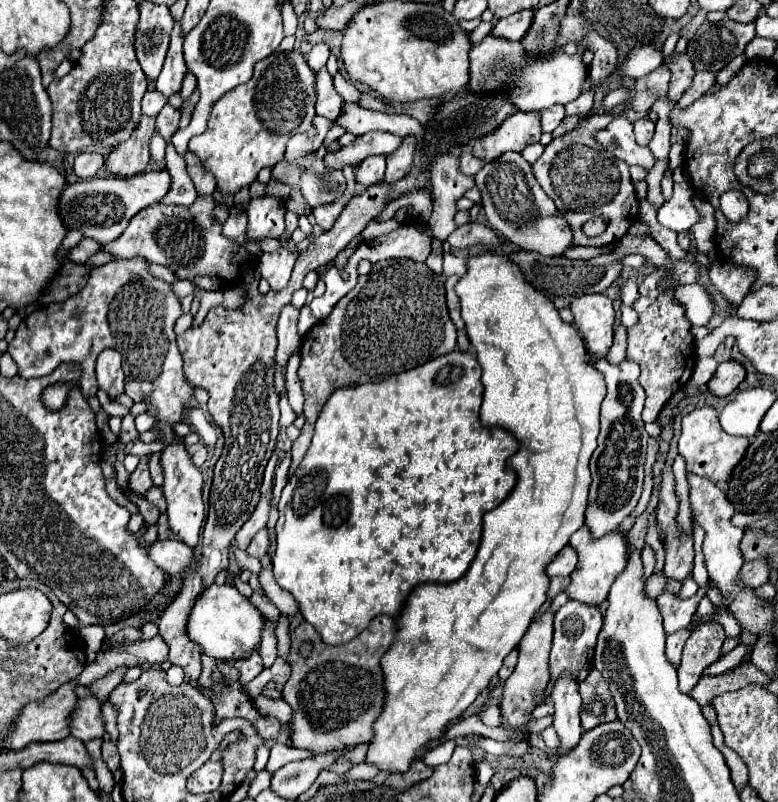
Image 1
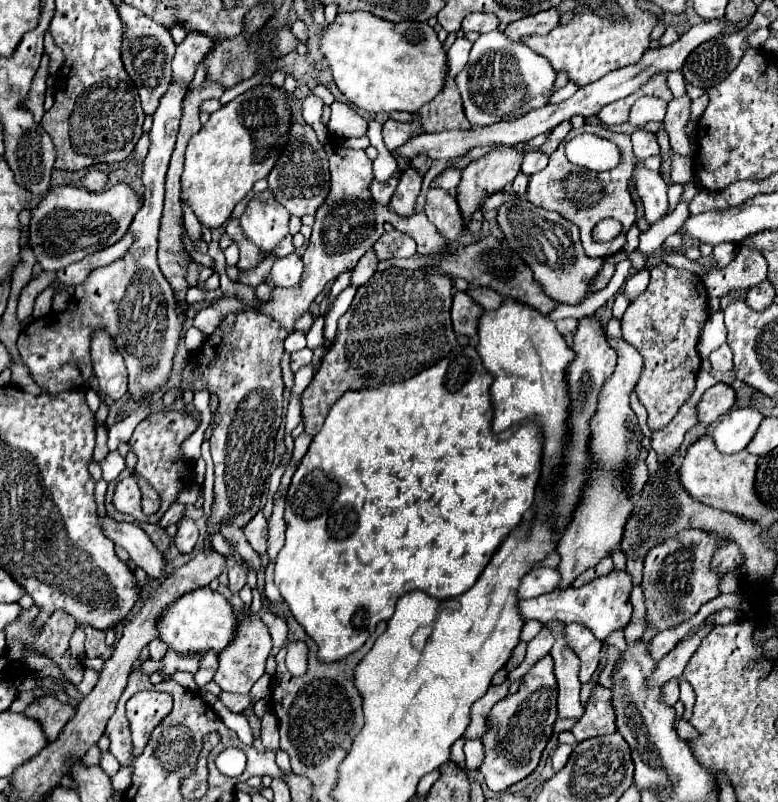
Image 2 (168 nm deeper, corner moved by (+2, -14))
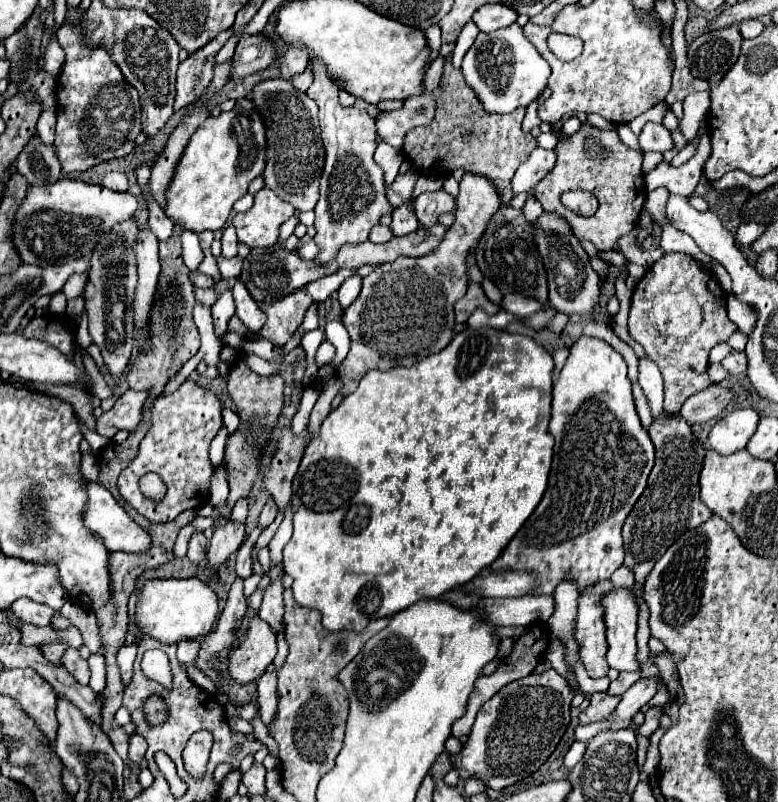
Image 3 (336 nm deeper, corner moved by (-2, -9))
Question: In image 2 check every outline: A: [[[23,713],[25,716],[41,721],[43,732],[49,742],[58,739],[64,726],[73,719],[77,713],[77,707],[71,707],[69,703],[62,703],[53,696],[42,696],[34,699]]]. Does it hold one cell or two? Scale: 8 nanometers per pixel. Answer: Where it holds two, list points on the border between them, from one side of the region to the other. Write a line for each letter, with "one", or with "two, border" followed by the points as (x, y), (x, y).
A: one

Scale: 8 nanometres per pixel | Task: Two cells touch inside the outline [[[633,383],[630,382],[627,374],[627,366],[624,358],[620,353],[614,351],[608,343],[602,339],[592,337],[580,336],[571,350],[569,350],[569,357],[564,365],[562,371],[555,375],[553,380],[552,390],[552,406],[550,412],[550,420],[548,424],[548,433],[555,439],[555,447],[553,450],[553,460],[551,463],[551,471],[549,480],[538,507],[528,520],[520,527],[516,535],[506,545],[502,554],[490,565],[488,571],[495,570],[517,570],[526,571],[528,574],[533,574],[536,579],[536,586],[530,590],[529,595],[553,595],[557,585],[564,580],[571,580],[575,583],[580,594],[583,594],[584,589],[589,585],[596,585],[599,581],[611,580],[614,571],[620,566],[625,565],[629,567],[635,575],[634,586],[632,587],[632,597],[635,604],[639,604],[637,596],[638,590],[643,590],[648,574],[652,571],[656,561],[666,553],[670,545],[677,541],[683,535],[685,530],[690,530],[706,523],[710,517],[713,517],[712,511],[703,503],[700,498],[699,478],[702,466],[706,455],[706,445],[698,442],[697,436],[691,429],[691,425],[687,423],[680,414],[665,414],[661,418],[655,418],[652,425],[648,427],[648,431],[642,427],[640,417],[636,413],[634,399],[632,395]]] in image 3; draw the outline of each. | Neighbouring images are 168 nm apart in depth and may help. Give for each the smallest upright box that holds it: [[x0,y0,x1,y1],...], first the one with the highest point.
[[488,336,655,595],[622,414,713,605]]

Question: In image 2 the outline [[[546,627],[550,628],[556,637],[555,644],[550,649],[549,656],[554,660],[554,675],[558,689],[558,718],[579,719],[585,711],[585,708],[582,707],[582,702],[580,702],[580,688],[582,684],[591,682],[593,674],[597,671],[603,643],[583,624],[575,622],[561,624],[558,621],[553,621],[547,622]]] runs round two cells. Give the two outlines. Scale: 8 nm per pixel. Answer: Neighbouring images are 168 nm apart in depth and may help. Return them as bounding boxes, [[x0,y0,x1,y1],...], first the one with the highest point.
[[546,621,585,719],[563,622,603,683]]

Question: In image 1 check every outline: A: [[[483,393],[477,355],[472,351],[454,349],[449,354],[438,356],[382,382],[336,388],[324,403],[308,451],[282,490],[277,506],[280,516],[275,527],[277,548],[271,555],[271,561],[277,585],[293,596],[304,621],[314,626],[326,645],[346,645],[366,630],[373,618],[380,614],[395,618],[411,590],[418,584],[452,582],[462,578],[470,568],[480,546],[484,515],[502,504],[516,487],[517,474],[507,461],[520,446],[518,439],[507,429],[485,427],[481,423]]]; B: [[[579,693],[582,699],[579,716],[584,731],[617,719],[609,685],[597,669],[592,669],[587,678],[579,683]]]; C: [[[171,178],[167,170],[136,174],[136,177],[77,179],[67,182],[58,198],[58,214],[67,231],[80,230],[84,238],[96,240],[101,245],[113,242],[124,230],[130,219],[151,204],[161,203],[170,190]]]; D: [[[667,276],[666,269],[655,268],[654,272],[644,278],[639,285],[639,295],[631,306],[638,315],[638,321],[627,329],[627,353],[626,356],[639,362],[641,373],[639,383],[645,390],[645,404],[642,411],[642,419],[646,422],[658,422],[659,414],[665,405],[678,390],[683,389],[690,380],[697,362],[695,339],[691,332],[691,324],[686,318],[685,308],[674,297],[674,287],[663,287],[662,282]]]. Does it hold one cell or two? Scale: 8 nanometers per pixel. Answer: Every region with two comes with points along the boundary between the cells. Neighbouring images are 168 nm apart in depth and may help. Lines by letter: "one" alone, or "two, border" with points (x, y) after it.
A: one
B: one
C: one
D: one

